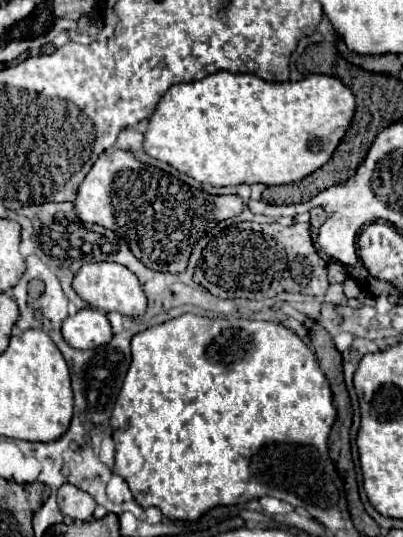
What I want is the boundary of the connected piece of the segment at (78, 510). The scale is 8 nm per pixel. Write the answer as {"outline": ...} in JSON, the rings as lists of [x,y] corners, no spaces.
{"outline":[[[64,483],[58,489],[58,507],[64,515],[72,517],[74,521],[86,521],[88,517],[92,517],[96,501],[86,491]]]}

